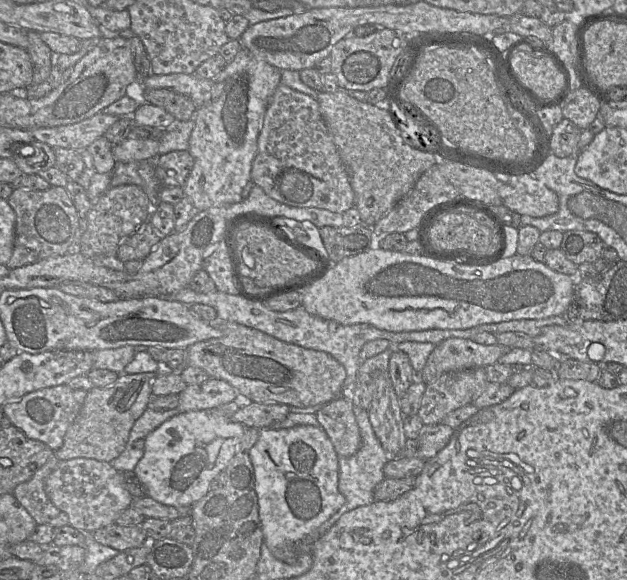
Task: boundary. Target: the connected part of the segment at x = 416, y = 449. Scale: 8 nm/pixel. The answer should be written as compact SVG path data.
M443 423L424 425L415 439L407 439L398 457L415 457L427 461L438 454L450 441L454 429Z

